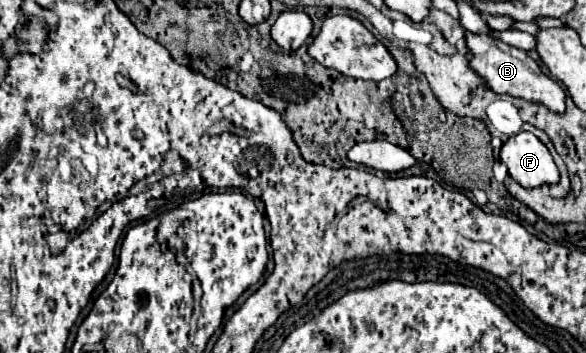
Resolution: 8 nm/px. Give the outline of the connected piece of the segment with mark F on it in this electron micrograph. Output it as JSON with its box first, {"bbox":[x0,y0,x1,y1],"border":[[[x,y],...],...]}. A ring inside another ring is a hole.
{"bbox":[501,132,559,188],"border":[[[519,132],[515,136],[511,136],[503,148],[501,148],[501,162],[507,166],[509,176],[519,182],[523,188],[537,188],[541,184],[555,184],[559,182],[559,170],[553,162],[551,152],[547,150],[547,146],[531,132]]]}

